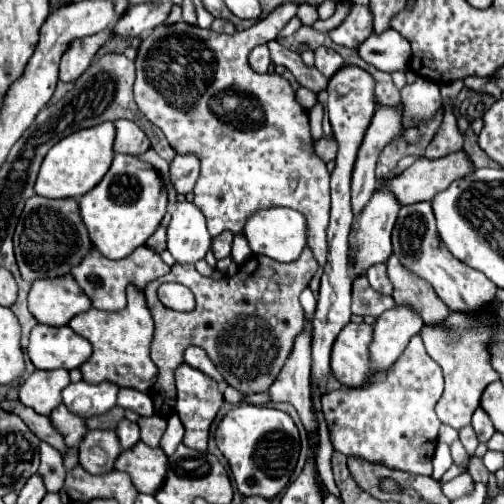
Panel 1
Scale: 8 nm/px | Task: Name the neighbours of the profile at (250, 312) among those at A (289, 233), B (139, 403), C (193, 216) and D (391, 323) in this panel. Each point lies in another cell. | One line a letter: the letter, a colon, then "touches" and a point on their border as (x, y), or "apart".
A: touches (280, 260)
B: touches (152, 402)
C: touches (184, 263)
D: apart

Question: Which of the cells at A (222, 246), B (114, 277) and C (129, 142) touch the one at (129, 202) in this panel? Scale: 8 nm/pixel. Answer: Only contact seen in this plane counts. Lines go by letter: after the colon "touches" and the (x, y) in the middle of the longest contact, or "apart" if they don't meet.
A: apart
B: touches (117, 258)
C: touches (127, 154)

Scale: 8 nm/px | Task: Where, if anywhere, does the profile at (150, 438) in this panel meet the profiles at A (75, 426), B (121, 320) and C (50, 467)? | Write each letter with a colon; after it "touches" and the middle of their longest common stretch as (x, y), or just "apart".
A: apart
B: apart
C: apart

